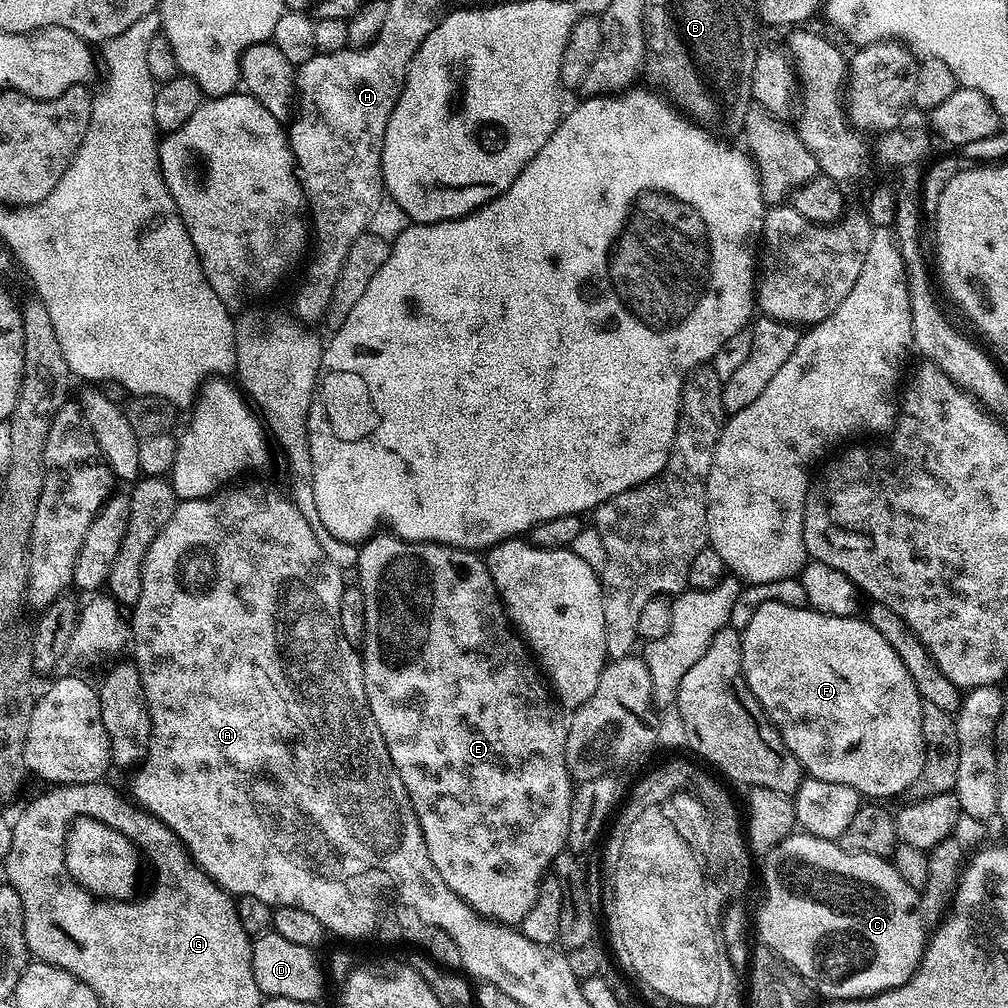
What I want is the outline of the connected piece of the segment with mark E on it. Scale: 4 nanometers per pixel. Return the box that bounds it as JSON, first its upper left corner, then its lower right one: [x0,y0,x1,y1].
[356,534,574,922]

